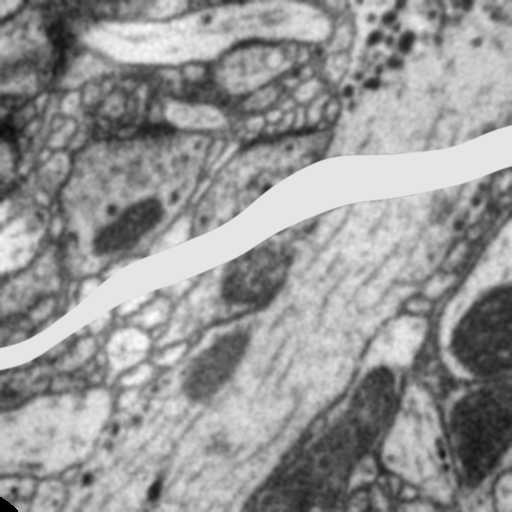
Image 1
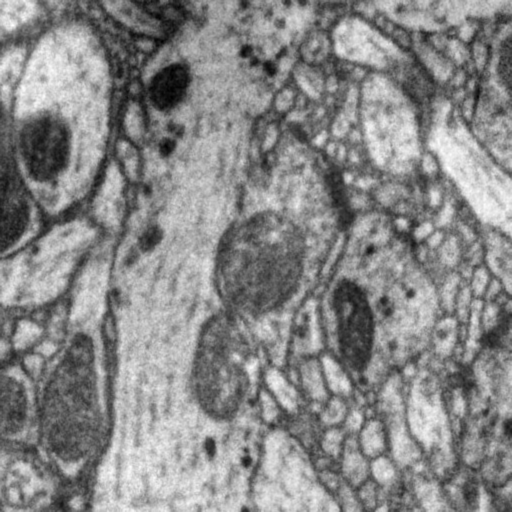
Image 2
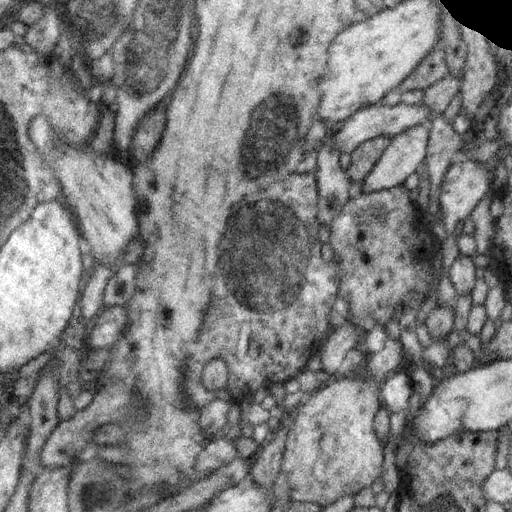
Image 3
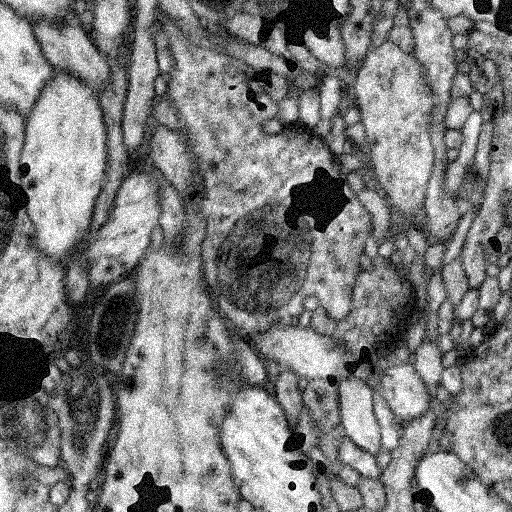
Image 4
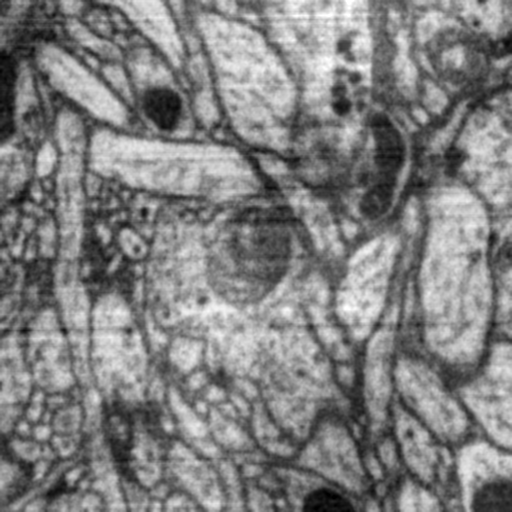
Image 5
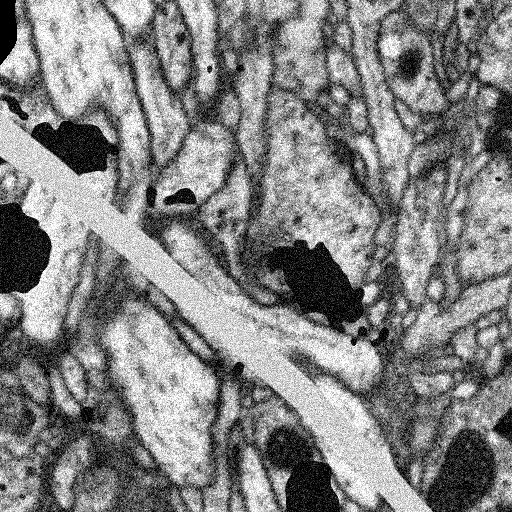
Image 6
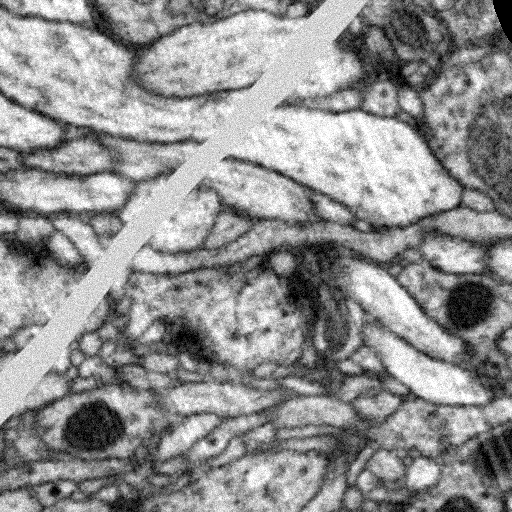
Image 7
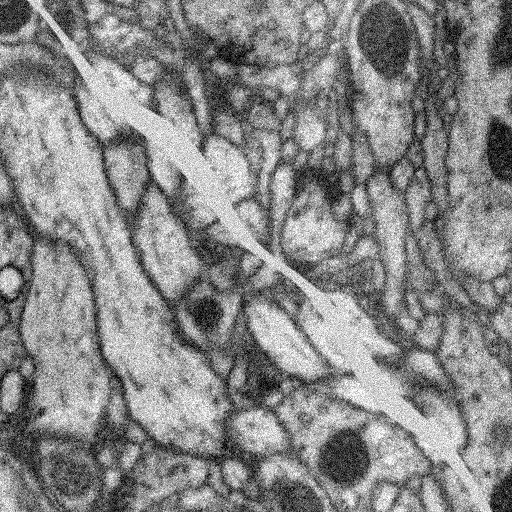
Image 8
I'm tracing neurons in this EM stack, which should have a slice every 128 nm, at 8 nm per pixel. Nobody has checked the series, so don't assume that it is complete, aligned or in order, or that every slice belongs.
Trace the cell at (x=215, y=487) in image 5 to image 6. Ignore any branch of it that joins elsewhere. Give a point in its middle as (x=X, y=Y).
(x=406, y=55)

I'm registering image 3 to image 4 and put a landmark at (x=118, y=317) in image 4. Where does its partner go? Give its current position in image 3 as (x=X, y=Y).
(x=152, y=145)

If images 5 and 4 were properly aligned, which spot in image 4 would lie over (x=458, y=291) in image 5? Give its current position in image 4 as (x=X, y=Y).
(x=60, y=197)

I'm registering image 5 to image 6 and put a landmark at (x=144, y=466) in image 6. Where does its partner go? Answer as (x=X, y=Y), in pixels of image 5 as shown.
(x=290, y=36)

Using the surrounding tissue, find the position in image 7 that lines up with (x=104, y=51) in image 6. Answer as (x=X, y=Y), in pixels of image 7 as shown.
(x=40, y=88)

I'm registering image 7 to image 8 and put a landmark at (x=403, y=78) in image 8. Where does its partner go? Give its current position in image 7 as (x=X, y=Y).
(x=136, y=441)

